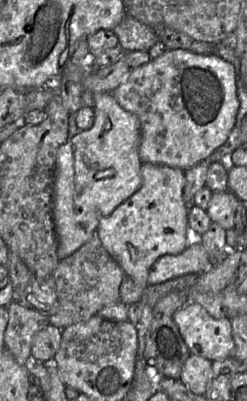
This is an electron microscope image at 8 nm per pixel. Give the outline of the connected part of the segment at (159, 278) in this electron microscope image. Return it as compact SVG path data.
M191 242L179 254L159 257L149 270L148 283L160 284L185 274L200 274L210 267L212 267L211 260L202 243Z

